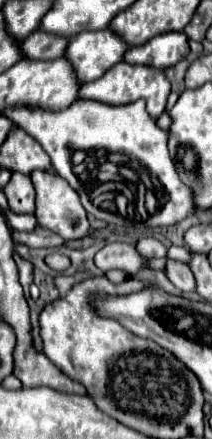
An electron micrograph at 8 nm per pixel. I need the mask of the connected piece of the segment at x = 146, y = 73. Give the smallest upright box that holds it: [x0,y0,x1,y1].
[77,62,171,118]

